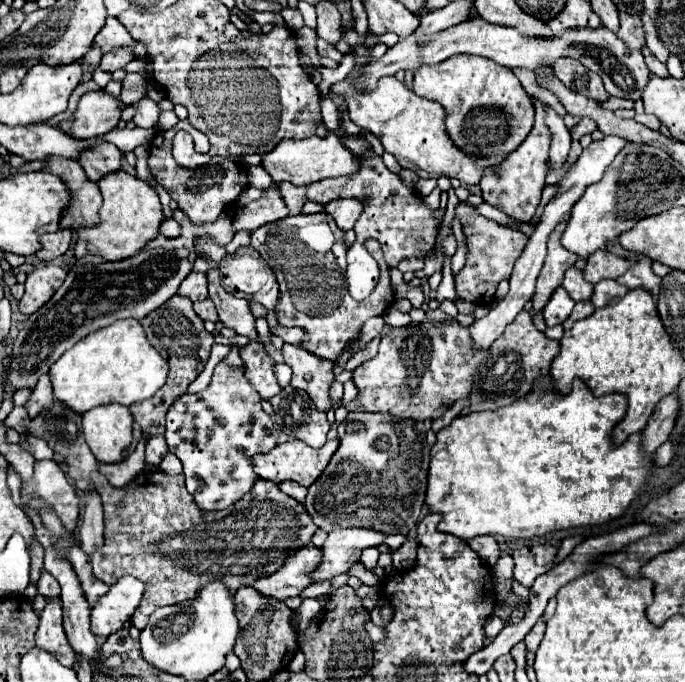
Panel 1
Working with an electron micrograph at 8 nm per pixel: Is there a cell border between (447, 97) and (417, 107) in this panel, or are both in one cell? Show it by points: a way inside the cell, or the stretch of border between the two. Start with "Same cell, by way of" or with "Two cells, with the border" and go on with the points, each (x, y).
Two cells, with the border (413, 89), (417, 96), (435, 101), (445, 108), (447, 113), (445, 126), (450, 139), (465, 154), (470, 154), (474, 157), (503, 155)

